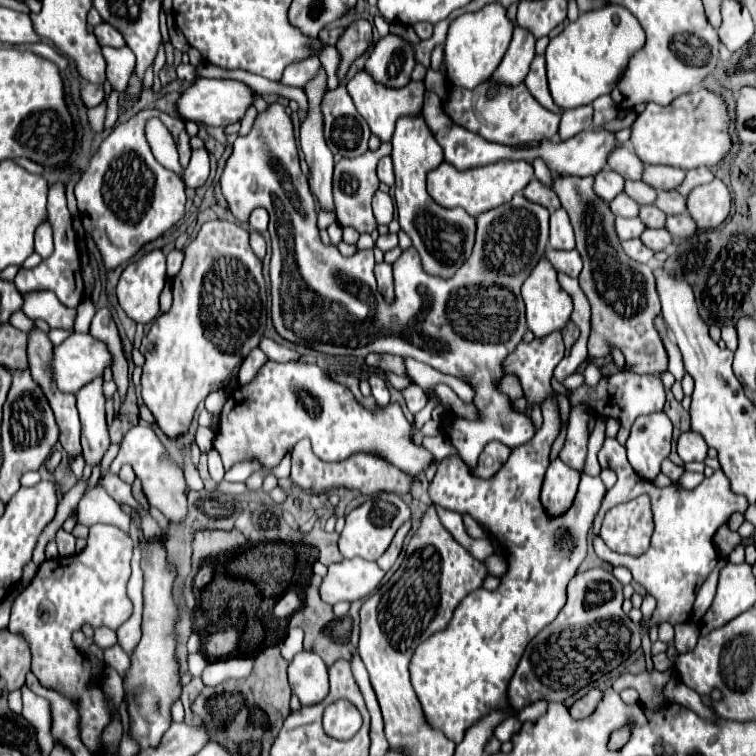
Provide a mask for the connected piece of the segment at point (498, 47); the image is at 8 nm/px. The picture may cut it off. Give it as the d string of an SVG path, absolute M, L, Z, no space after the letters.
M488 3L480 11L460 15L448 29L448 37L444 43L444 65L448 69L448 79L454 85L474 89L488 79L496 67L500 65L508 43L512 39L514 23L508 19L506 9L498 7L498 3Z

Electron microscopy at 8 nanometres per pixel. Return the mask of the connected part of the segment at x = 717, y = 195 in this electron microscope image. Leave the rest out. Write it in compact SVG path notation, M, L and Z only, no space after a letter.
M712 179L710 183L704 183L690 191L686 207L688 215L700 229L718 227L730 215L730 189L720 179Z

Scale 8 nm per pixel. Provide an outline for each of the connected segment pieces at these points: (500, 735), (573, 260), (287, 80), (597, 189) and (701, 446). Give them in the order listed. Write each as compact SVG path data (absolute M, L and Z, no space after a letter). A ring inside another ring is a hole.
M508 717L500 727L496 727L494 737L496 737L496 739L500 739L502 743L504 743L504 741L510 741L510 739L512 739L512 735L520 731L520 727L522 727L522 723L520 723L516 717Z
M552 247L546 249L546 259L552 263L552 267L556 271L562 271L570 277L578 277L580 271L582 271L582 259L578 255L576 249L572 251L556 251Z
M304 59L300 63L294 63L292 67L288 67L280 79L282 85L290 85L290 87L304 87L310 79L314 79L320 71L320 61L318 59Z
M602 169L598 175L594 175L594 193L604 201L612 201L618 193L622 193L622 189L624 179L618 173Z
M686 431L686 433L680 435L680 439L678 439L678 455L680 455L680 459L684 463L704 461L706 451L708 451L708 445L702 439L702 435L692 433L692 431Z

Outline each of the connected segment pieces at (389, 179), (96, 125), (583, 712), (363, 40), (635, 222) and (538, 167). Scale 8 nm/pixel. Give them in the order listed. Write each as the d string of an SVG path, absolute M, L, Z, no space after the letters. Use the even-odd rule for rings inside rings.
M390 155L380 159L378 169L376 169L376 175L378 175L378 179L380 179L382 183L386 183L388 187L394 185L394 171L392 171L392 159L390 159Z
M104 105L94 107L88 111L88 123L90 123L90 131L92 133L100 133L102 125L104 125Z
M590 689L582 699L578 699L568 711L570 711L570 715L574 717L574 719L584 719L584 717L588 717L594 709L596 709L596 705L598 705L598 701L602 699L602 691L598 691L598 689Z
M358 19L354 21L344 35L338 41L338 51L342 55L342 63L338 69L338 77L342 79L350 67L350 63L360 57L362 53L366 53L372 45L372 25L366 19Z
M616 217L614 221L614 229L618 229L618 239L626 241L626 239L634 239L640 237L640 233L646 229L642 225L642 221L638 217L634 219L624 219L624 217Z
M536 159L536 161L532 163L532 167L534 167L534 175L536 175L536 179L538 179L538 181L542 181L544 185L552 187L554 177L552 177L552 173L548 171L548 167L542 163L542 159Z

